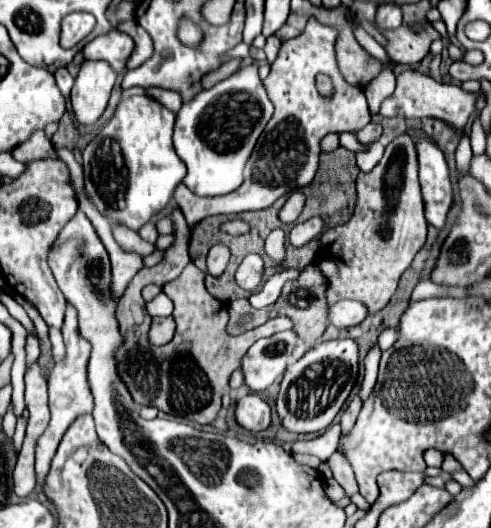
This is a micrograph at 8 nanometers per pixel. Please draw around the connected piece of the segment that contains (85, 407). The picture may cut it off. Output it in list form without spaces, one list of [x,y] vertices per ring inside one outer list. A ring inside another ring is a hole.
[[[68,307],[66,311],[66,319],[64,319],[64,327],[62,327],[62,335],[64,335],[64,345],[66,345],[66,355],[62,361],[56,363],[50,381],[48,381],[48,395],[50,395],[50,425],[48,429],[42,433],[42,437],[38,439],[36,445],[36,479],[38,485],[44,487],[46,485],[46,477],[50,471],[50,463],[54,457],[54,451],[64,435],[64,431],[70,427],[72,419],[76,419],[76,415],[82,413],[90,413],[92,411],[92,393],[88,389],[86,383],[86,363],[88,363],[88,341],[84,341],[78,333],[78,323],[76,323],[76,311],[72,311],[72,307]]]

